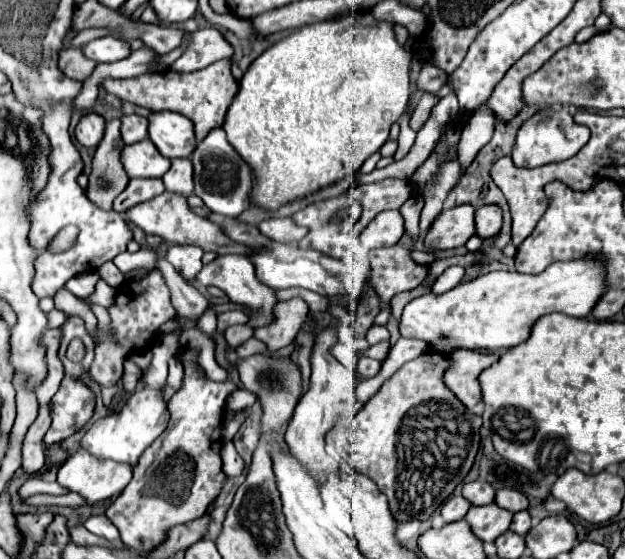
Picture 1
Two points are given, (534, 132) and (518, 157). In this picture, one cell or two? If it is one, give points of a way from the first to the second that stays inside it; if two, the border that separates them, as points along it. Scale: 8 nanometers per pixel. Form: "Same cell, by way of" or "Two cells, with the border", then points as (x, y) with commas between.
Same cell, by way of (526, 145)

